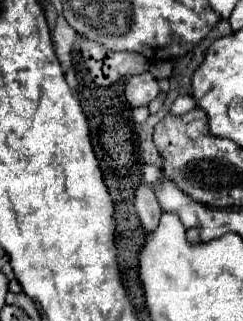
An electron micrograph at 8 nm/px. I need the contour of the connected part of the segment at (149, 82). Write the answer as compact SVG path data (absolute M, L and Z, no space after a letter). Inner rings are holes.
M151 72L131 76L125 84L125 98L131 106L145 106L159 94L159 84Z

